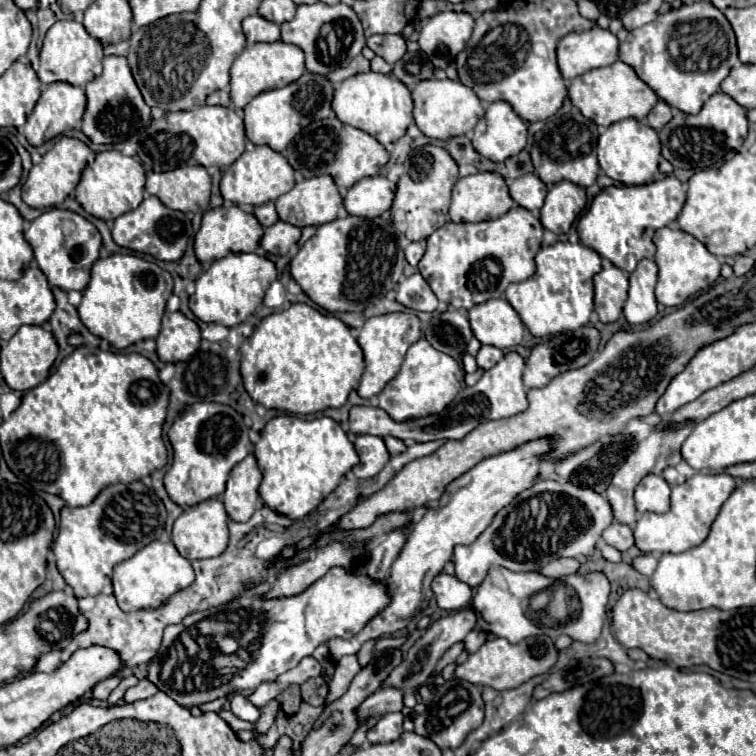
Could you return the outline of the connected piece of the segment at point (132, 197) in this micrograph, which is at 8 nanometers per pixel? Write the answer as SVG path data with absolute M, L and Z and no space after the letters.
M116 150L100 152L100 154L96 154L96 160L90 166L86 166L86 170L82 172L74 198L76 198L76 202L80 202L80 206L88 214L92 214L100 220L116 220L118 216L136 210L144 198L142 164L136 158L124 156Z

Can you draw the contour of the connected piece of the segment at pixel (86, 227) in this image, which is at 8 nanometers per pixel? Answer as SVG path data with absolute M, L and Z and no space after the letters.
M54 208L32 220L24 230L24 238L32 246L34 258L40 270L46 274L50 286L56 286L64 292L86 288L92 264L98 260L98 252L102 246L100 232L94 228L94 224L70 210Z

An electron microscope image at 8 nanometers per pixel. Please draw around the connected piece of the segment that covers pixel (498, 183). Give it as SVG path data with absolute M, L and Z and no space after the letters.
M457 164L459 179L452 188L451 203L448 214L452 222L482 222L482 220L494 220L506 214L514 202L508 194L508 186L504 178L495 172L481 172L474 164Z

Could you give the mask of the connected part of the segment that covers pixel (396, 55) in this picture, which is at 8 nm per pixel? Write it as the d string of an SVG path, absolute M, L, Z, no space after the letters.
M376 34L368 38L368 48L376 54L382 56L388 64L398 62L406 54L406 42L398 34Z

